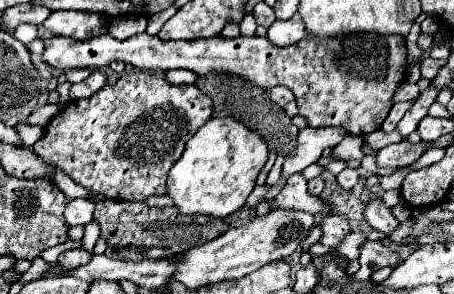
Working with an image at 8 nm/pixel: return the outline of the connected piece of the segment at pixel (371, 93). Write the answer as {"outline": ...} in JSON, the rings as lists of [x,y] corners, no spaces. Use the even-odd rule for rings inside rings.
{"outline":[[[366,32],[366,34],[348,34],[348,36],[334,36],[334,38],[314,38],[306,36],[298,44],[290,46],[272,46],[268,38],[260,36],[240,36],[240,38],[206,38],[206,40],[188,40],[188,42],[162,42],[158,36],[150,34],[138,34],[132,36],[124,42],[112,38],[110,34],[96,36],[90,40],[74,40],[74,38],[64,38],[64,36],[52,36],[44,40],[44,52],[42,60],[60,70],[70,70],[70,68],[104,68],[112,60],[122,60],[126,64],[132,64],[134,68],[140,70],[172,70],[172,68],[184,68],[194,74],[236,74],[242,78],[248,78],[256,82],[256,86],[262,88],[272,88],[272,86],[286,86],[292,90],[296,96],[296,104],[300,108],[300,116],[308,120],[308,126],[320,128],[320,126],[340,126],[348,130],[354,136],[370,134],[380,130],[382,122],[386,120],[390,108],[394,106],[392,96],[396,88],[406,80],[406,42],[404,36],[398,34],[376,34],[376,32]]]}

